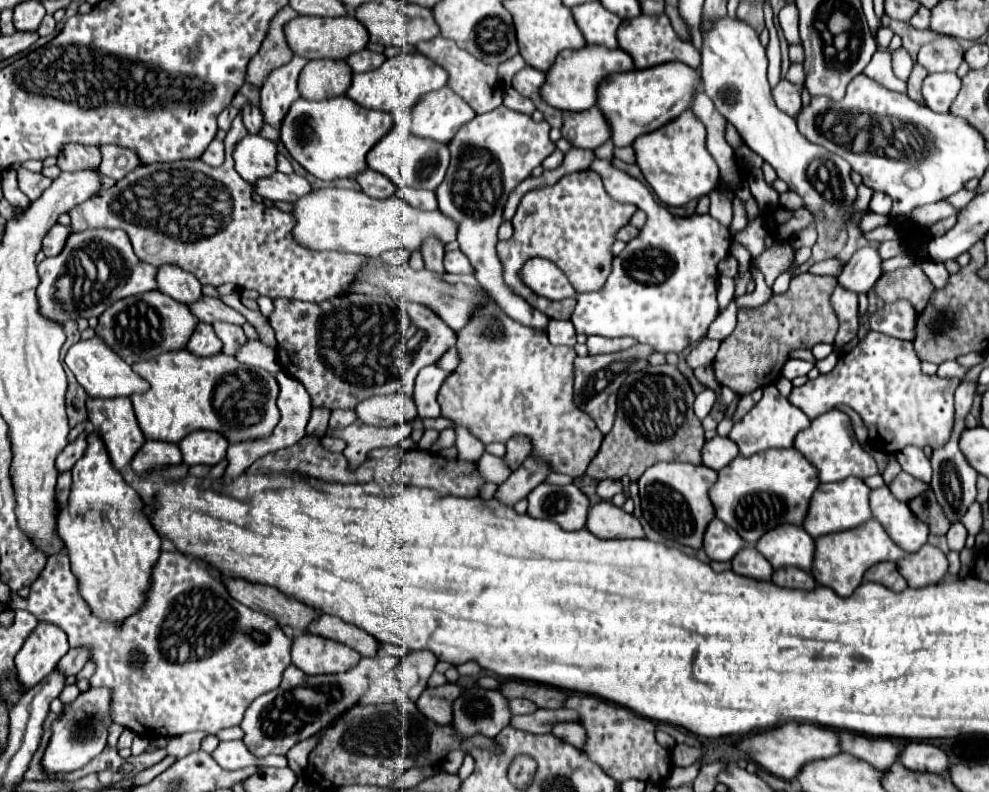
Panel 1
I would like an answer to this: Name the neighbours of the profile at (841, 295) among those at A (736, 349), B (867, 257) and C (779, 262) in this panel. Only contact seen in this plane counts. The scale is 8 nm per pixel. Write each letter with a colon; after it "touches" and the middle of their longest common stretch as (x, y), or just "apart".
A: touches (835, 313)
B: touches (847, 289)
C: apart

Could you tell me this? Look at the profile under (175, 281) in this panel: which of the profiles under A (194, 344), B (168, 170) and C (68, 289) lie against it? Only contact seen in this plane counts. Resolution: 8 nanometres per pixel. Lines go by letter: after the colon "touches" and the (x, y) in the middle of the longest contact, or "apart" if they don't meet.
A: apart
B: touches (183, 270)
C: touches (156, 279)

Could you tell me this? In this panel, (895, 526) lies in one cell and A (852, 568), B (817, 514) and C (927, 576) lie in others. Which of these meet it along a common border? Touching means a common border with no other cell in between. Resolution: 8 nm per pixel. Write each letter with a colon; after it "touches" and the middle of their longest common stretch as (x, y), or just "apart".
A: touches (889, 535)
B: touches (869, 504)
C: touches (918, 550)

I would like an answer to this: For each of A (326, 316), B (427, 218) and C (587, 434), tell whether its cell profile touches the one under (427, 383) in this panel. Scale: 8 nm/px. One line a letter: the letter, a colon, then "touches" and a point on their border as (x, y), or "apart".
A: touches (417, 375)
B: apart
C: touches (437, 393)

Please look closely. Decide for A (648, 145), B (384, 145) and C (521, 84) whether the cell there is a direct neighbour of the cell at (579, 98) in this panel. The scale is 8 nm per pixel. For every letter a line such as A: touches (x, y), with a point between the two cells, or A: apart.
A: apart
B: apart
C: touches (544, 82)

